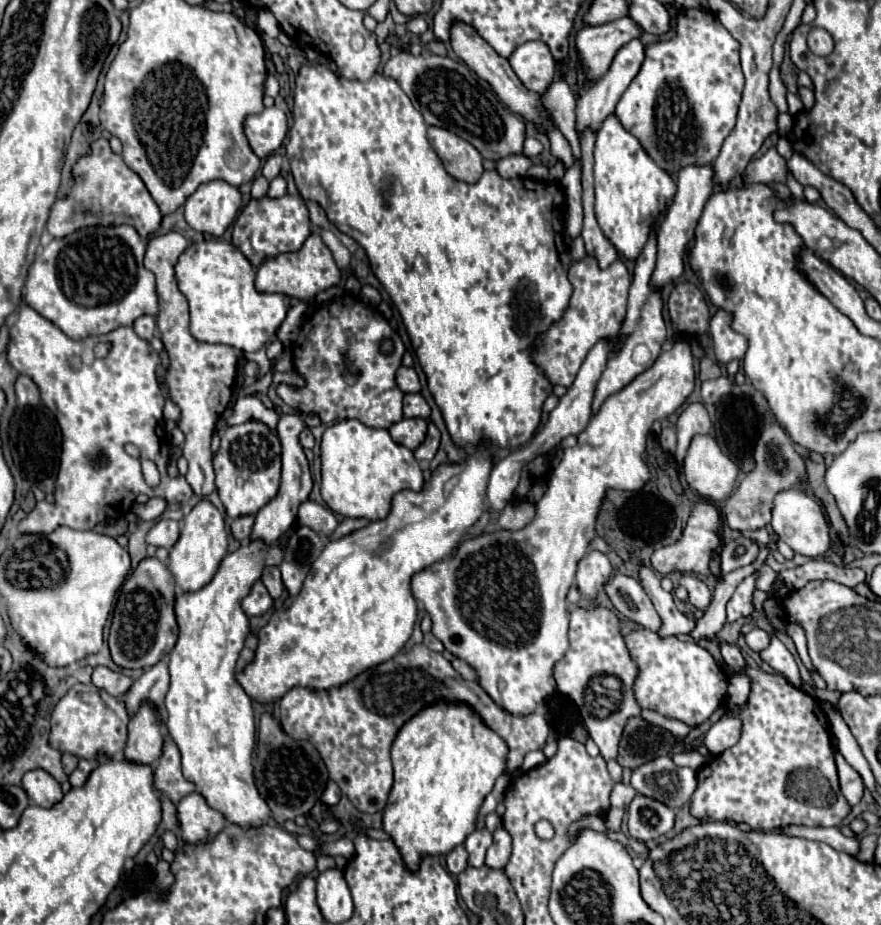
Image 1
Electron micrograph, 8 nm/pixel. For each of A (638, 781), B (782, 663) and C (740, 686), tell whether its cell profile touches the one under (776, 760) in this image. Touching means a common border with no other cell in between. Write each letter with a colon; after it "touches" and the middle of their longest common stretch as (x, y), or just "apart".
A: touches (694, 788)
B: touches (787, 680)
C: touches (749, 685)

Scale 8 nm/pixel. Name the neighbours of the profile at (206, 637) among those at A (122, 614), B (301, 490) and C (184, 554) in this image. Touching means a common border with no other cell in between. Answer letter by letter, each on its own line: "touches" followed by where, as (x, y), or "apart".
A: touches (176, 623)
B: touches (259, 540)
C: touches (204, 584)

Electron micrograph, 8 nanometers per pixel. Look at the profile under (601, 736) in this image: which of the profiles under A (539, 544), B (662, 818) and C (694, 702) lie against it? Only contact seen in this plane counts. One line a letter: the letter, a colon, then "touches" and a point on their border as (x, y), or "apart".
A: touches (565, 653)
B: apart
C: touches (635, 675)

